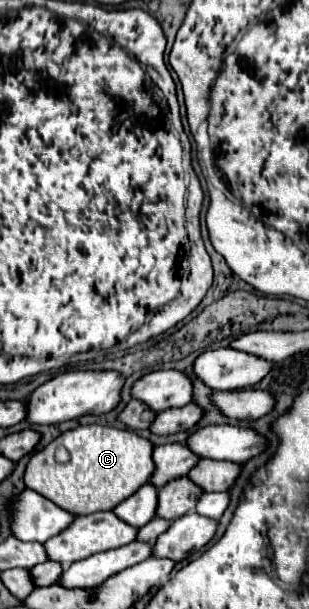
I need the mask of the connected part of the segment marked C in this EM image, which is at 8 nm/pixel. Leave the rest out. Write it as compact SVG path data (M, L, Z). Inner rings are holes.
M77 426L35 452L25 468L23 484L71 514L113 510L137 492L153 472L153 444L135 432L111 426ZM56 450L56 455L55 455ZM64 463L64 464L59 464Z

